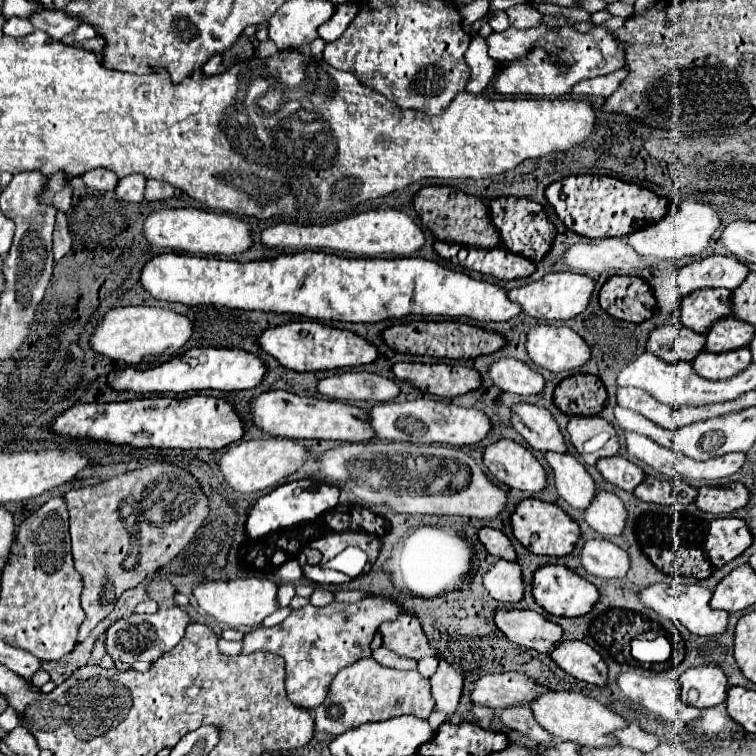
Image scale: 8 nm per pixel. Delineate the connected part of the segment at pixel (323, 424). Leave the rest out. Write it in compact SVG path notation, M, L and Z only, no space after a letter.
M271 390L255 396L249 402L249 410L255 428L279 438L293 438L293 440L317 438L317 440L339 440L339 442L363 442L373 438L373 430L369 428L365 410L337 400L307 398L285 390Z

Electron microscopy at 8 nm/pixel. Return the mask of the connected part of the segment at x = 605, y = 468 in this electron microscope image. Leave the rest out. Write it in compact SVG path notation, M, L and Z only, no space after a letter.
M609 456L597 460L597 470L603 474L603 478L617 488L623 488L627 492L633 492L633 488L643 480L643 470L621 456Z

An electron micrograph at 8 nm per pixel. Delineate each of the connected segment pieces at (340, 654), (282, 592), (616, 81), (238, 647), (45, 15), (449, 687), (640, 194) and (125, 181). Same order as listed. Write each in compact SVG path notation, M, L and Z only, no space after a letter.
M369 596L357 604L339 604L331 602L323 608L311 604L301 610L293 610L281 624L273 628L257 628L245 634L243 654L253 654L257 650L273 652L285 660L285 686L289 700L299 708L317 708L327 696L327 688L339 670L345 666L371 656L371 638L377 632L379 624L393 620L403 612L401 604L385 596Z
M281 584L279 586L279 606L289 606L291 598L295 596L295 586L293 584Z
M623 66L623 68L619 68L619 70L611 72L611 74L597 76L597 78L591 78L591 80L583 80L577 86L573 86L573 94L609 98L619 88L619 84L625 80L627 74L629 74L629 70Z
M222 637L218 640L219 650L228 656L239 655L242 652L242 641L228 641Z
M45 10L45 12L37 12L37 16L29 18L33 22L33 26L37 30L47 32L53 40L63 40L65 34L71 34L79 28L81 20L79 16L69 16L67 12L61 10Z
M441 660L441 670L431 676L431 692L437 704L437 710L445 714L453 714L459 706L463 692L463 676L453 670L451 664Z
M565 176L565 196L563 196L563 180L555 180L547 186L545 196L549 204L555 208L559 220L573 232L589 238L607 238L607 236L623 236L645 224L653 224L665 216L667 200L653 194L647 188L639 188L635 184L611 178L611 176Z
M129 174L119 180L115 192L121 200L141 202L143 194L145 194L145 182L147 182L147 178L143 174Z

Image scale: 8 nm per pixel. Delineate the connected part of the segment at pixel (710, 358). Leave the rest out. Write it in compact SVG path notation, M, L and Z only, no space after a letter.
M737 348L735 352L721 352L721 354L703 350L691 362L693 370L709 380L723 380L735 376L737 372L741 372L741 368L747 368L747 364L751 364L749 348Z

